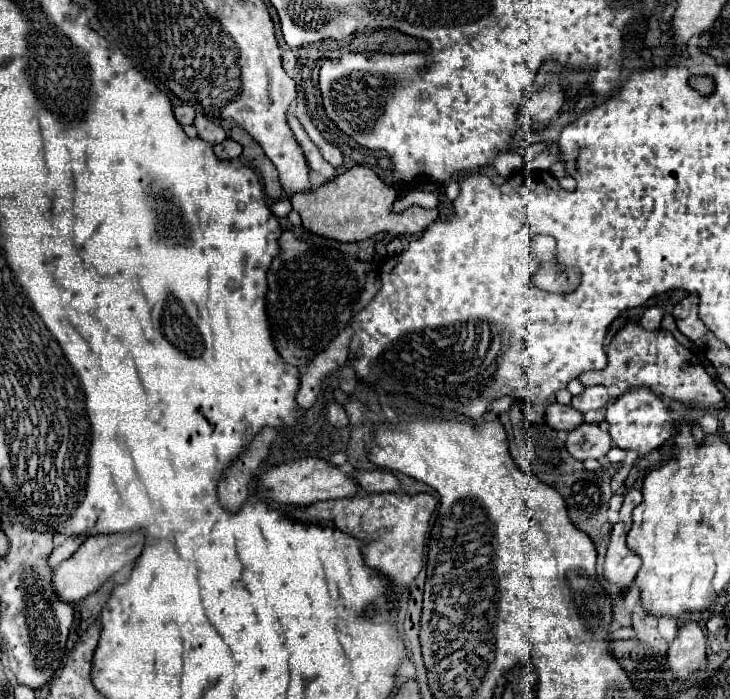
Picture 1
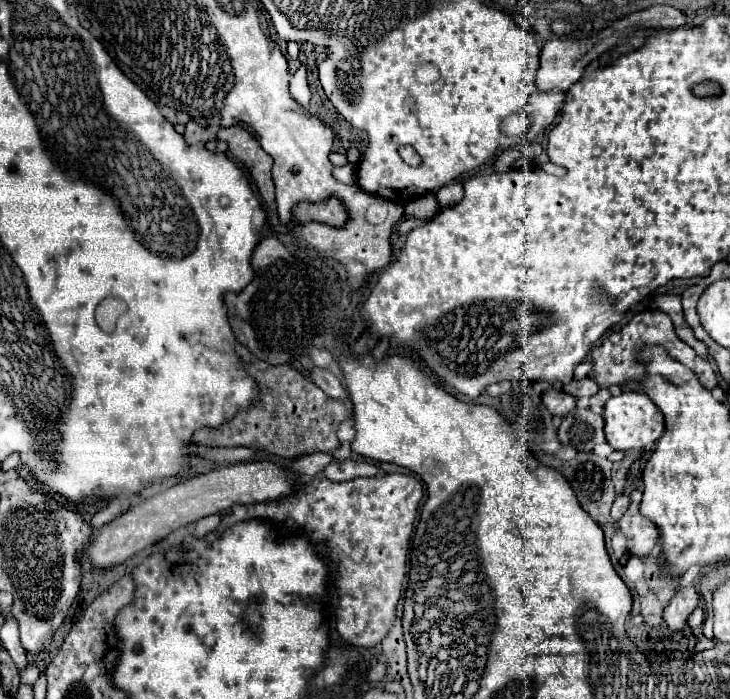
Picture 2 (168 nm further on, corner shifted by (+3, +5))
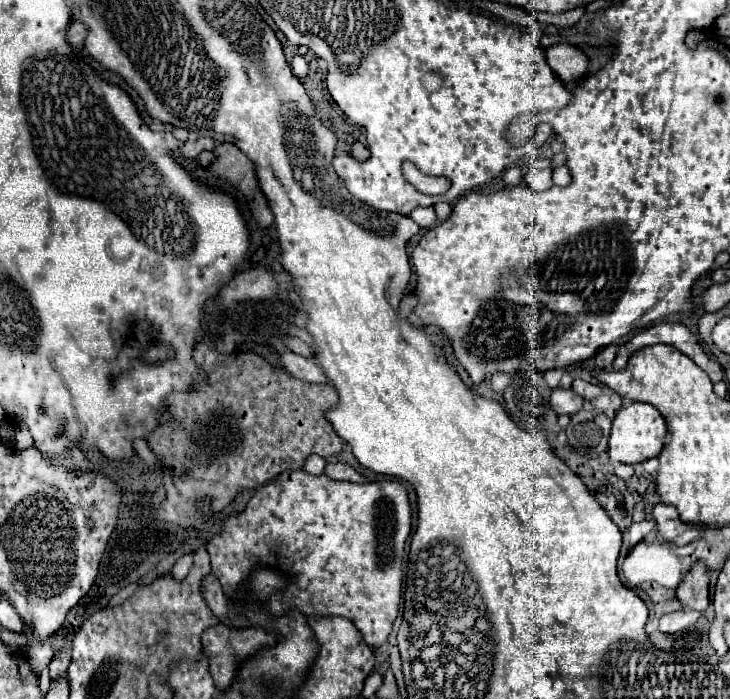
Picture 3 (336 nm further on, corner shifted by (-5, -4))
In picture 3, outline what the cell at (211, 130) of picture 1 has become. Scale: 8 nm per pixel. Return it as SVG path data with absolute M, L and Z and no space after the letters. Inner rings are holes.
M190 132L190 138L184 142L184 146L174 150L174 156L184 160L194 160L202 150L214 150L214 140L208 136L198 136L196 132Z

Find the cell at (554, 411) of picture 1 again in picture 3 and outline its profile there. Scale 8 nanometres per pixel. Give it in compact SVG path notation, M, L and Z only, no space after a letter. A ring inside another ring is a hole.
M564 388L552 390L552 396L550 396L550 404L556 414L574 414L582 410L582 402L584 402L582 396L576 396L576 392L564 390Z

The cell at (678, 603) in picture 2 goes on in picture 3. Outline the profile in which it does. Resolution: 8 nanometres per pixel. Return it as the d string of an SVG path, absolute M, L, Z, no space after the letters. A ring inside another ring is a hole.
M696 562L690 572L680 580L676 588L676 596L684 608L692 610L706 610L710 604L710 590L708 590L708 568L704 562Z

